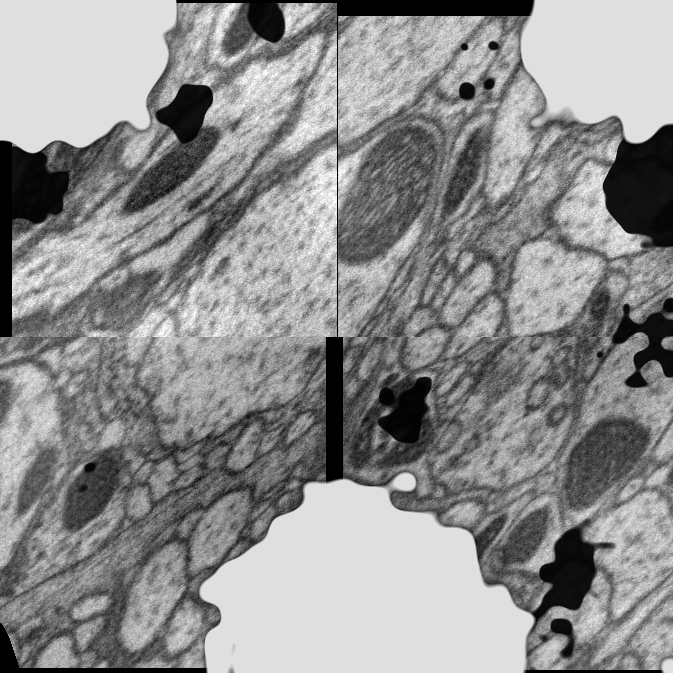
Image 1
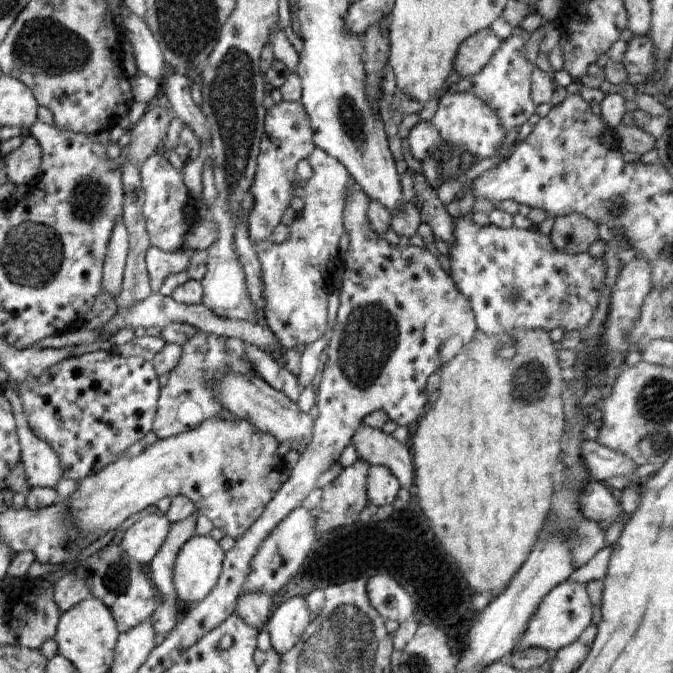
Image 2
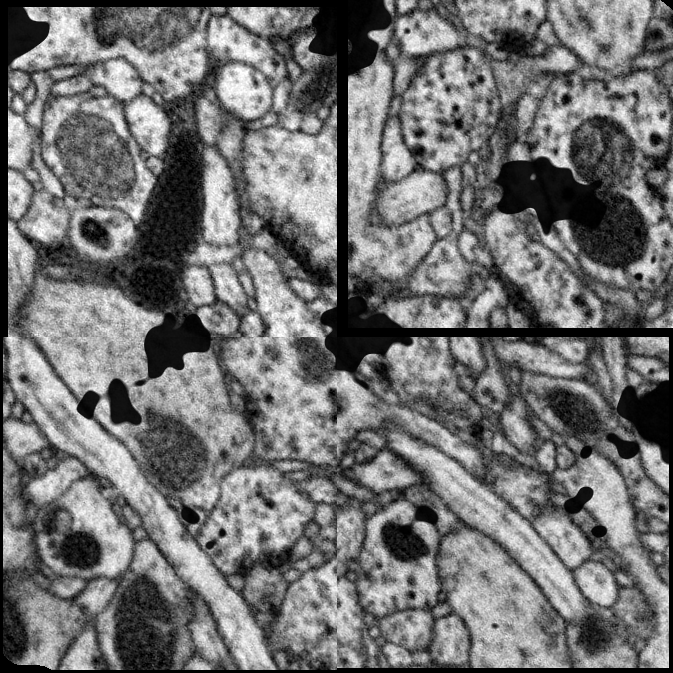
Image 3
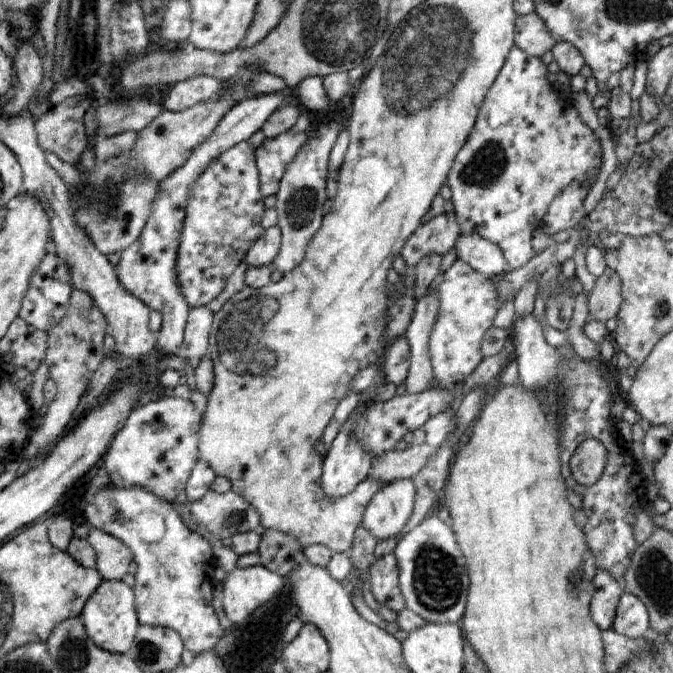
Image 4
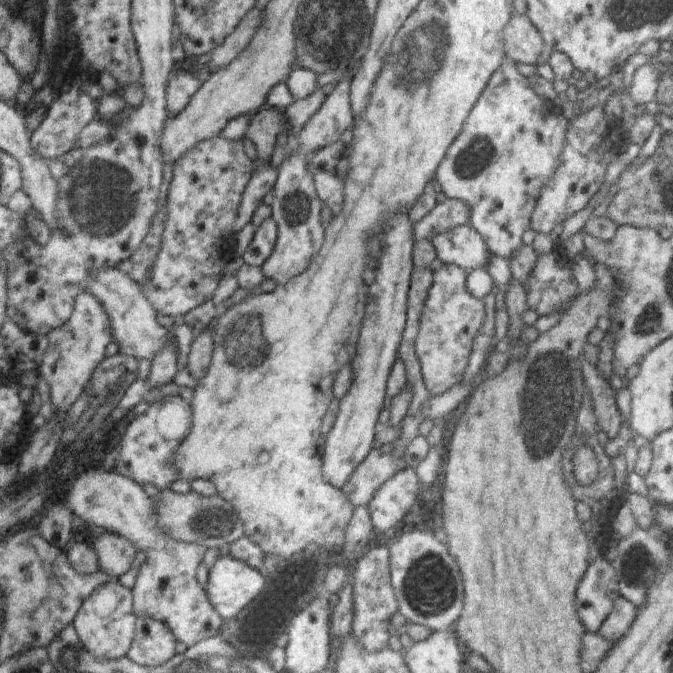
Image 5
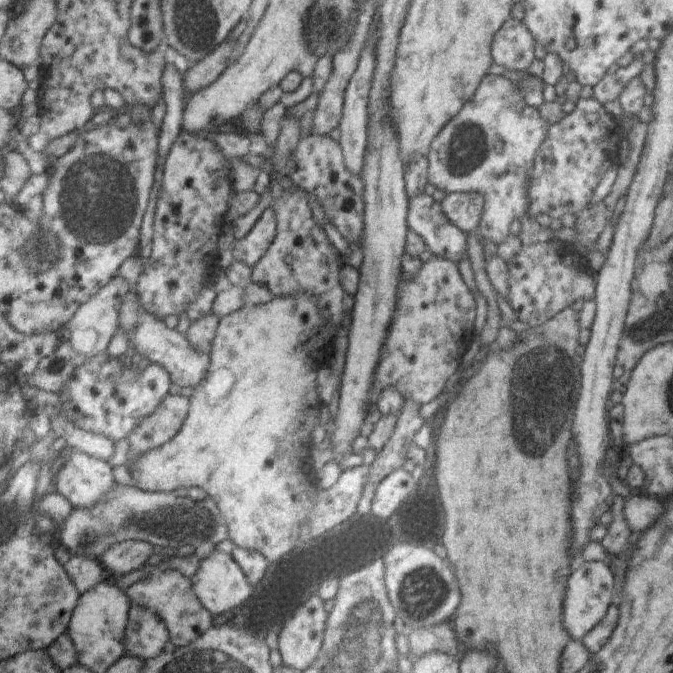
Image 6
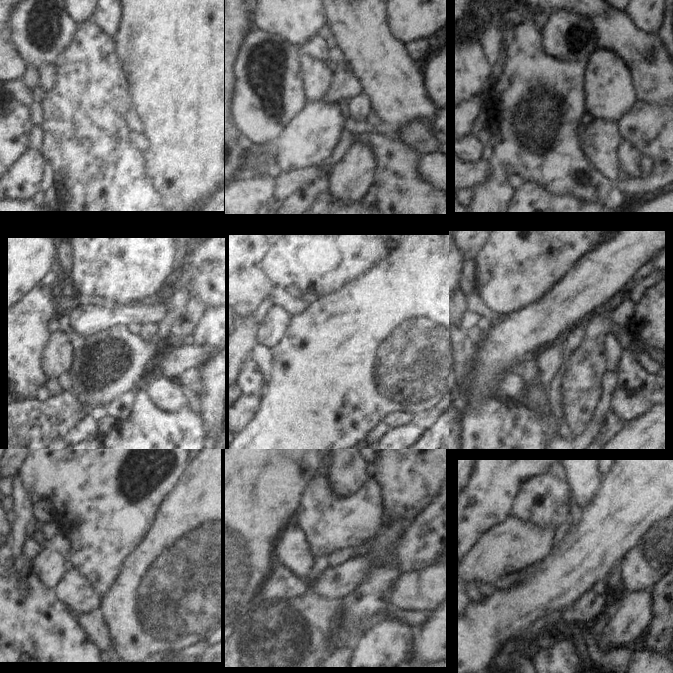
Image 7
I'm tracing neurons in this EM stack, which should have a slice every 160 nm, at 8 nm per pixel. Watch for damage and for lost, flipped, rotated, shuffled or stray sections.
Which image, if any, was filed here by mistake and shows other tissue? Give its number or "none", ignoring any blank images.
1

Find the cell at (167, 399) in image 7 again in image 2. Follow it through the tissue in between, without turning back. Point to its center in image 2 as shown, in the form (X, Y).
(347, 127)

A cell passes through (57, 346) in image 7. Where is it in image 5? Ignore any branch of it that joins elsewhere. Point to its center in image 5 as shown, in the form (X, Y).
(511, 522)

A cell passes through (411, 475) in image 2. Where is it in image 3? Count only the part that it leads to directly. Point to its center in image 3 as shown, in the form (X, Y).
(217, 318)

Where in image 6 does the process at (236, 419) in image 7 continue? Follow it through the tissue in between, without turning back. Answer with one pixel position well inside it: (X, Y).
(465, 210)

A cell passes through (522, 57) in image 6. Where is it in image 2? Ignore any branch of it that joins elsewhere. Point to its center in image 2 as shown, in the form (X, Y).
(476, 51)

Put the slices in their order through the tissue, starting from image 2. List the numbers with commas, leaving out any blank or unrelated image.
2, 3, 6, 5, 4, 7

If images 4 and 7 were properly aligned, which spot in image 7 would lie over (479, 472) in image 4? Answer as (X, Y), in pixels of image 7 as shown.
(217, 166)

